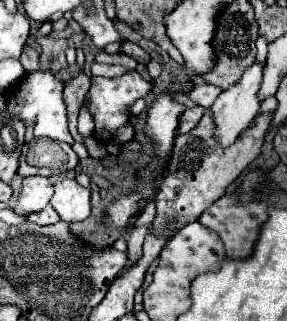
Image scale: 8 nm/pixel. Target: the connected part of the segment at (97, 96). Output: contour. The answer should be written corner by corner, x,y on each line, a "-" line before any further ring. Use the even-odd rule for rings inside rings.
129,72
119,78
93,78
91,80
91,114
95,118
95,138
109,142
117,128
129,122
125,114
127,106
151,92
151,82
147,82
139,72

